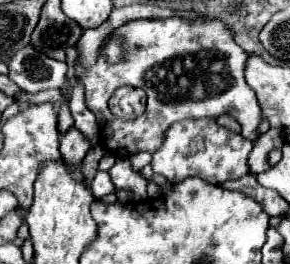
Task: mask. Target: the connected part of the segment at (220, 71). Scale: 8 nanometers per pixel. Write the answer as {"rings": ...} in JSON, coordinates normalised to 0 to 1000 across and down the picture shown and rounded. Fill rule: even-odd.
{"rings":[[[579,68],[579,76],[455,76],[400,106],[393,121],[428,144],[428,182],[441,197],[421,235],[366,242],[366,212],[345,182],[338,235],[317,258],[276,258],[262,242],[262,295],[283,303],[297,333],[297,402],[324,424],[331,455],[359,455],[345,530],[372,576],[400,591],[434,591],[441,576],[428,561],[448,561],[455,583],[476,583],[497,568],[531,576],[559,553],[566,508],[586,485],[586,470],[634,447],[752,447],[766,432],[800,439],[834,477],[834,515],[848,515],[855,530],[883,538],[897,523],[890,477],[903,462],[903,417],[876,364],[876,341],[841,303],[841,235],[855,205],[807,159],[807,121],[793,98],[779,98],[759,76],[648,83],[628,68]],[[434,318],[490,333],[510,356],[503,424],[462,455],[400,447],[372,409],[372,379],[393,356],[393,341]]]}

